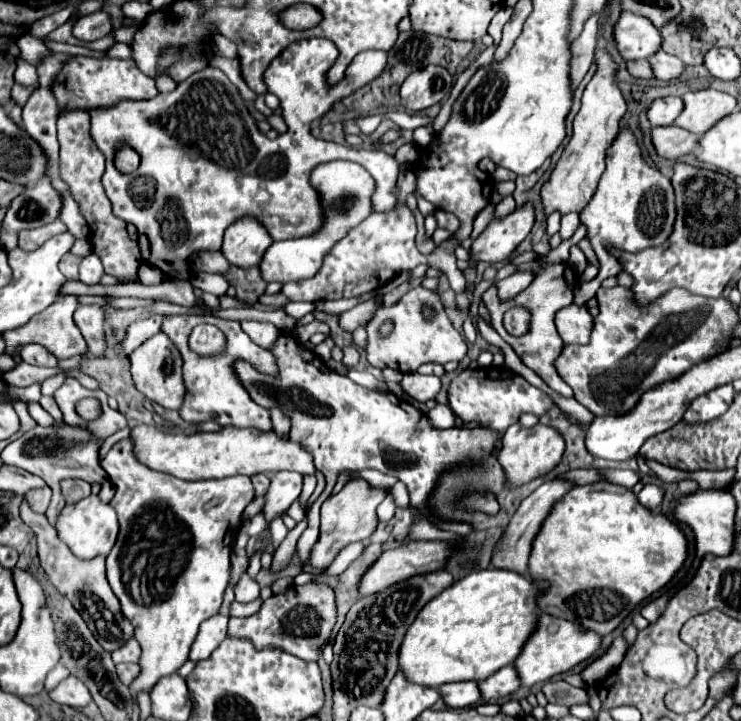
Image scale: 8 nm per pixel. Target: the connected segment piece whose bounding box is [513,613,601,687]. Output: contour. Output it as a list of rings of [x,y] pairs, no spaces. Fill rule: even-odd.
[[[541,613],[533,635],[529,635],[529,639],[525,641],[525,647],[521,649],[521,655],[513,663],[521,679],[521,687],[533,687],[537,683],[545,683],[551,677],[573,669],[577,663],[589,659],[597,651],[599,643],[601,643],[601,637],[597,633],[585,631],[583,627],[567,619],[557,619],[547,613]]]

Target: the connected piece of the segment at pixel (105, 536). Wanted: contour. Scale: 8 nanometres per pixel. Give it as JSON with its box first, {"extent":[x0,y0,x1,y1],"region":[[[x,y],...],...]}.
{"extent":[57,495,119,559],"region":[[[97,495],[81,499],[75,505],[65,505],[65,509],[61,511],[61,517],[57,521],[59,539],[79,559],[95,559],[97,555],[105,555],[107,557],[109,551],[113,549],[113,543],[117,543],[117,531],[119,531],[117,513],[113,511],[111,505],[103,503]]]}

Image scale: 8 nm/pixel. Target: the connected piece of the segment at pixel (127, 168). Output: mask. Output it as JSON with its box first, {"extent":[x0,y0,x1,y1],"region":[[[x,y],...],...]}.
{"extent":[115,147,139,173],"region":[[[119,147],[117,157],[115,157],[115,167],[123,173],[131,173],[133,169],[137,169],[139,165],[139,157],[131,147]]]}

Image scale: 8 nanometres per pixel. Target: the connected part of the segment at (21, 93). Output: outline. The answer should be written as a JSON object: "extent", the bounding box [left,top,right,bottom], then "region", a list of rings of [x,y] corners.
{"extent":[11,83,33,108],"region":[[[15,83],[15,85],[13,85],[13,89],[11,89],[11,99],[15,104],[22,108],[29,98],[27,93],[31,93],[31,91],[33,91],[33,87],[25,87],[25,85]]]}

